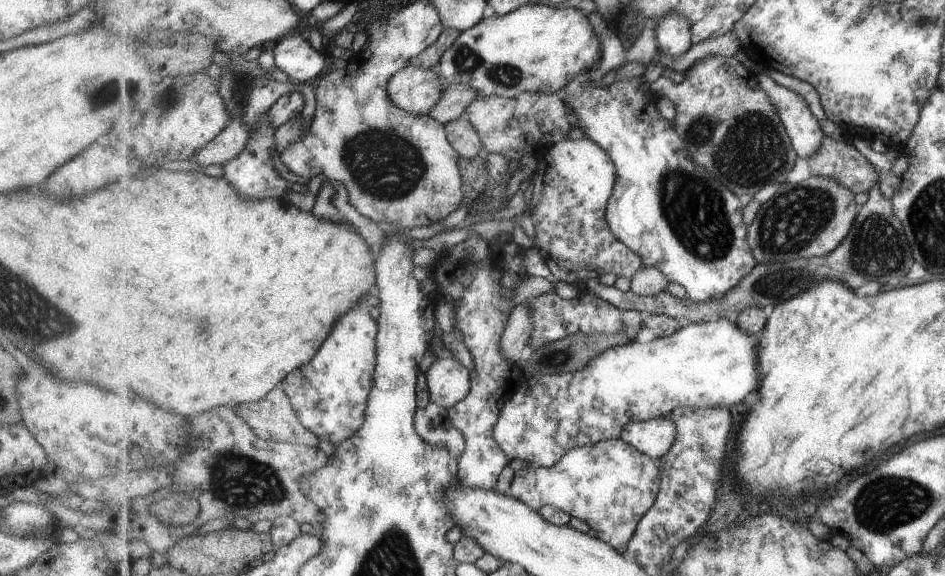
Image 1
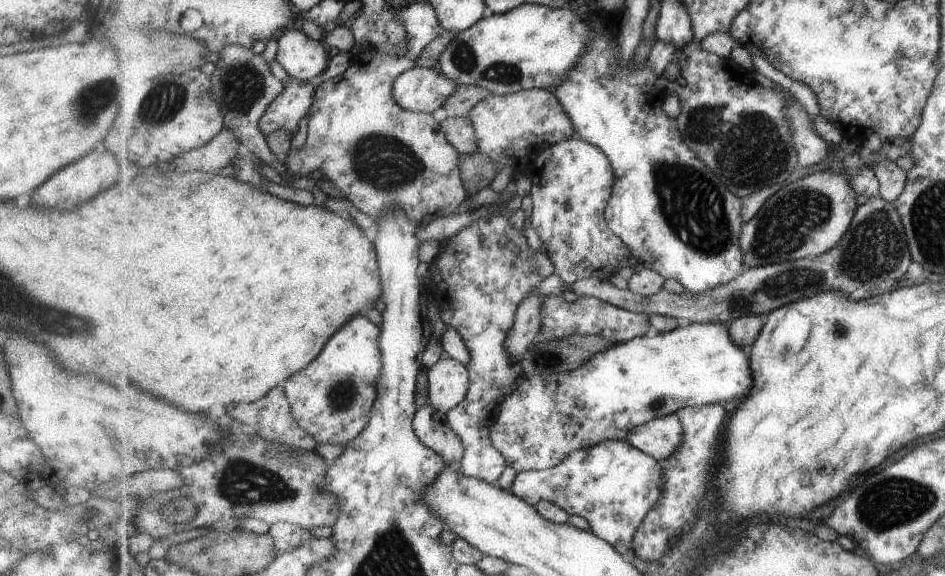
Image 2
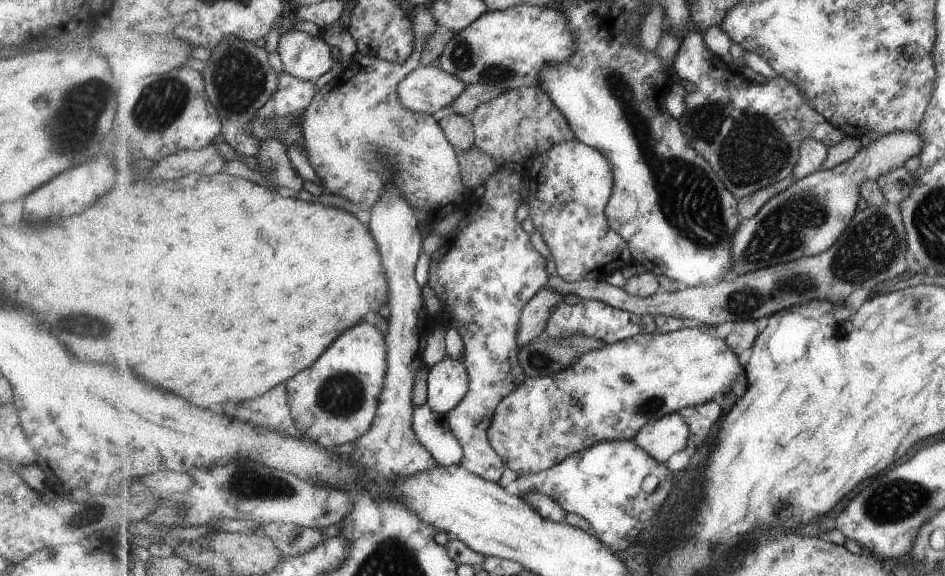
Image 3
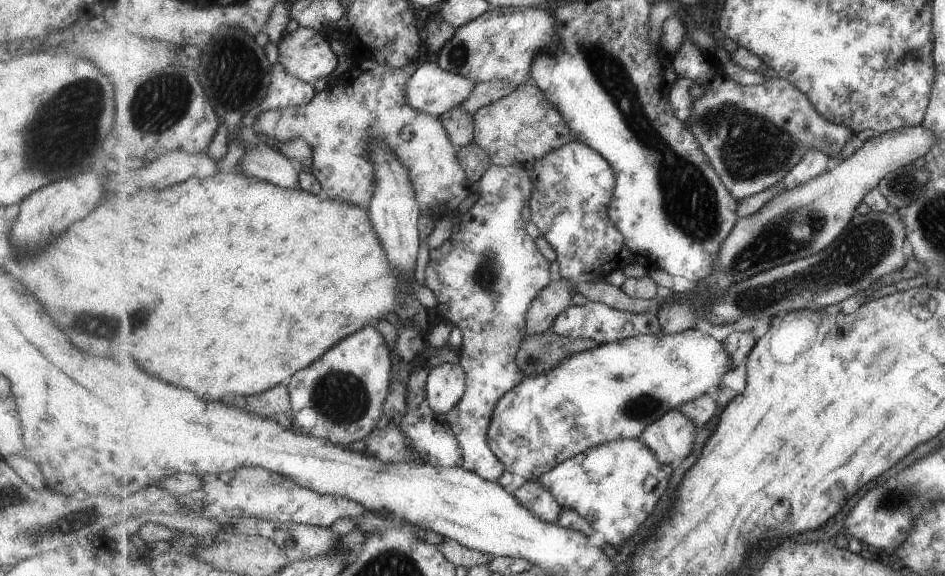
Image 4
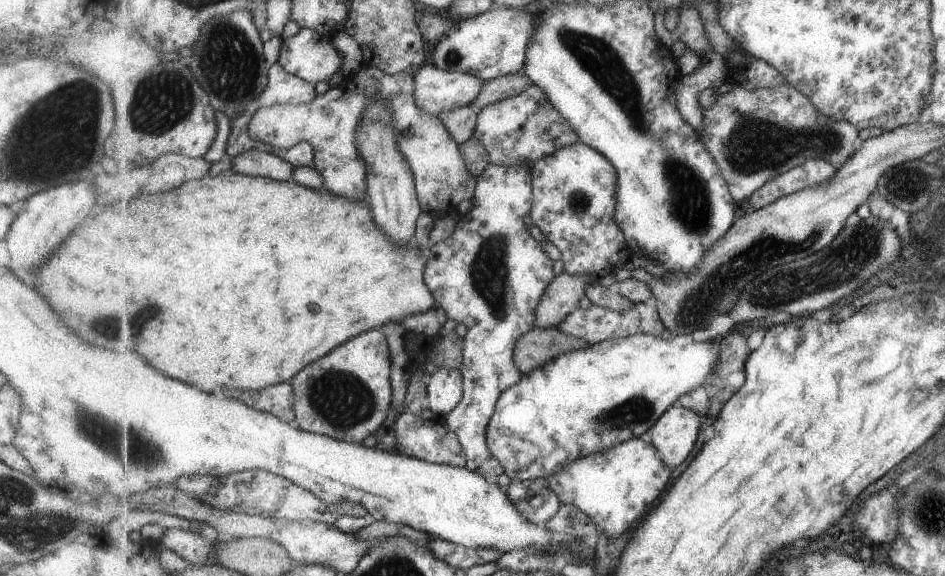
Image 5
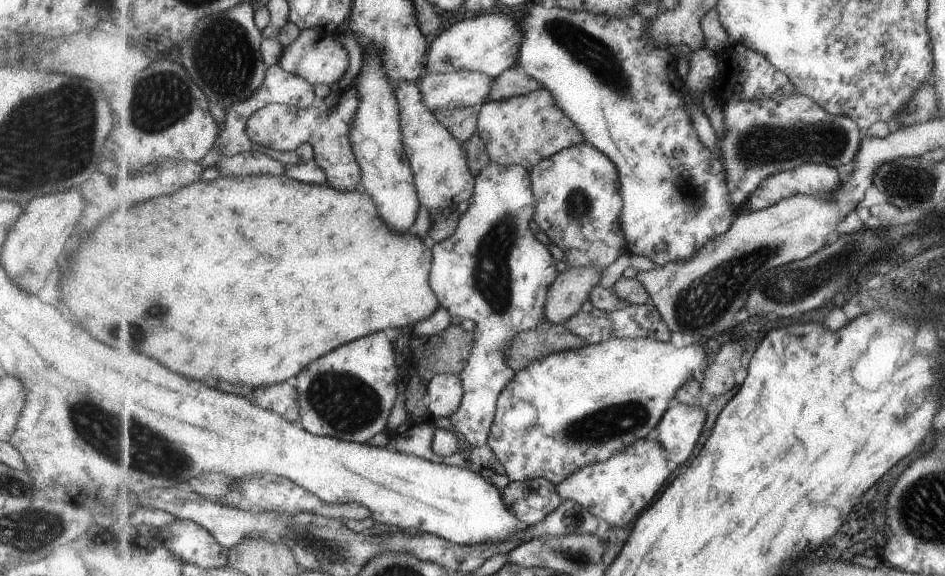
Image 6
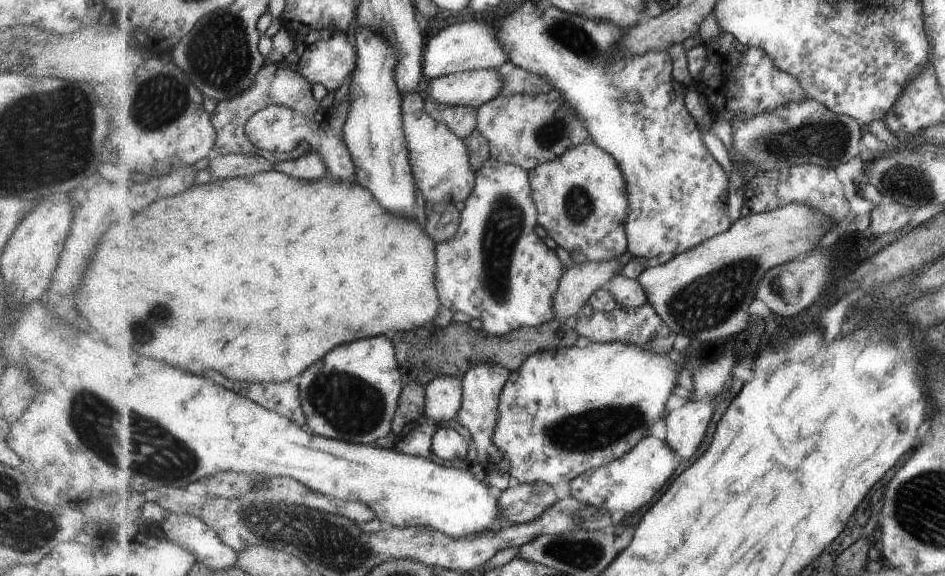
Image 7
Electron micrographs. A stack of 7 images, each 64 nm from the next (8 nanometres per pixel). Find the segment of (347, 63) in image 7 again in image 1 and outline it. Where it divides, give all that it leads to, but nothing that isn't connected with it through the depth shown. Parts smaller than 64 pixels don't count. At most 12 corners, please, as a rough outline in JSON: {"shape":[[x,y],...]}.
{"shape":[[305,36],[275,44],[276,66],[291,83],[315,80],[325,56]]}

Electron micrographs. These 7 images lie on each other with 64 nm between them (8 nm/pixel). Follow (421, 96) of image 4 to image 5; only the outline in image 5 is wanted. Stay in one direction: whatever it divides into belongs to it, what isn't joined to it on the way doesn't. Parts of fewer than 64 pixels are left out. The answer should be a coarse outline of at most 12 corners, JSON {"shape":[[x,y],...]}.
{"shape":[[423,65],[417,104],[437,116],[475,103],[487,82]]}

